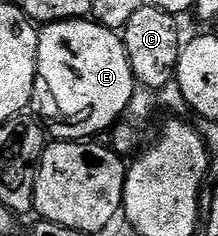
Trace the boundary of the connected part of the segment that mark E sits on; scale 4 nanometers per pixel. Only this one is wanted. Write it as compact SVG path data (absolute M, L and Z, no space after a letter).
M89 18L44 25L38 31L36 62L37 80L31 102L34 110L36 108L42 115L39 115L40 123L52 139L92 139L96 137L93 135L112 129L128 111L137 83L127 58L124 39L114 29L103 27Z

